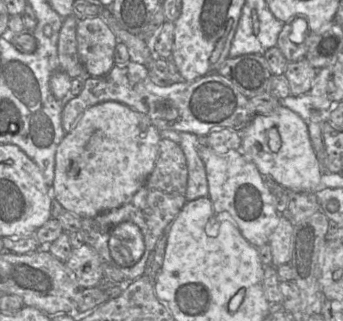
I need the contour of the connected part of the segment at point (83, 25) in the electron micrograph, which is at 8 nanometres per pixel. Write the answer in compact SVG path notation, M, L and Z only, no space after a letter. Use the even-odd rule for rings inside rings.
M99 16L78 20L77 51L84 71L90 77L107 74L114 66L117 39Z

